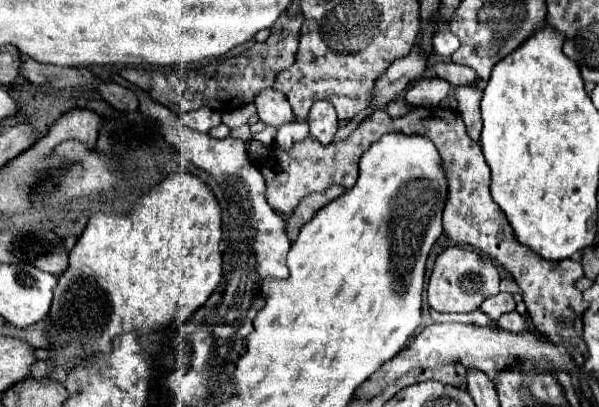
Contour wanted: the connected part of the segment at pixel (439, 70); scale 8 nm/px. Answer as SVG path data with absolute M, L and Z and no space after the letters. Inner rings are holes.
M442 61L442 63L432 65L432 71L436 73L436 77L450 81L454 87L458 87L458 85L472 85L472 83L480 83L478 75L476 75L472 69L464 67L464 65L444 63L444 61Z

